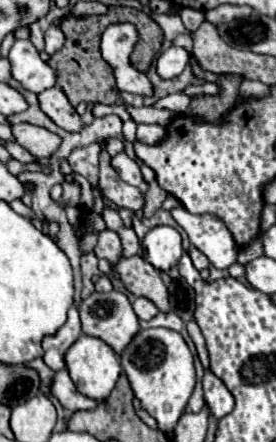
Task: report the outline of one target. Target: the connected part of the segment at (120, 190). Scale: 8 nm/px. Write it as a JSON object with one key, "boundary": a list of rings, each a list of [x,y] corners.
{"boundary":[[[101,151],[99,153],[99,189],[101,193],[123,209],[131,209],[131,211],[143,209],[141,191],[121,181],[121,177],[117,177],[117,171],[109,165],[109,161],[111,161],[111,155]]]}

